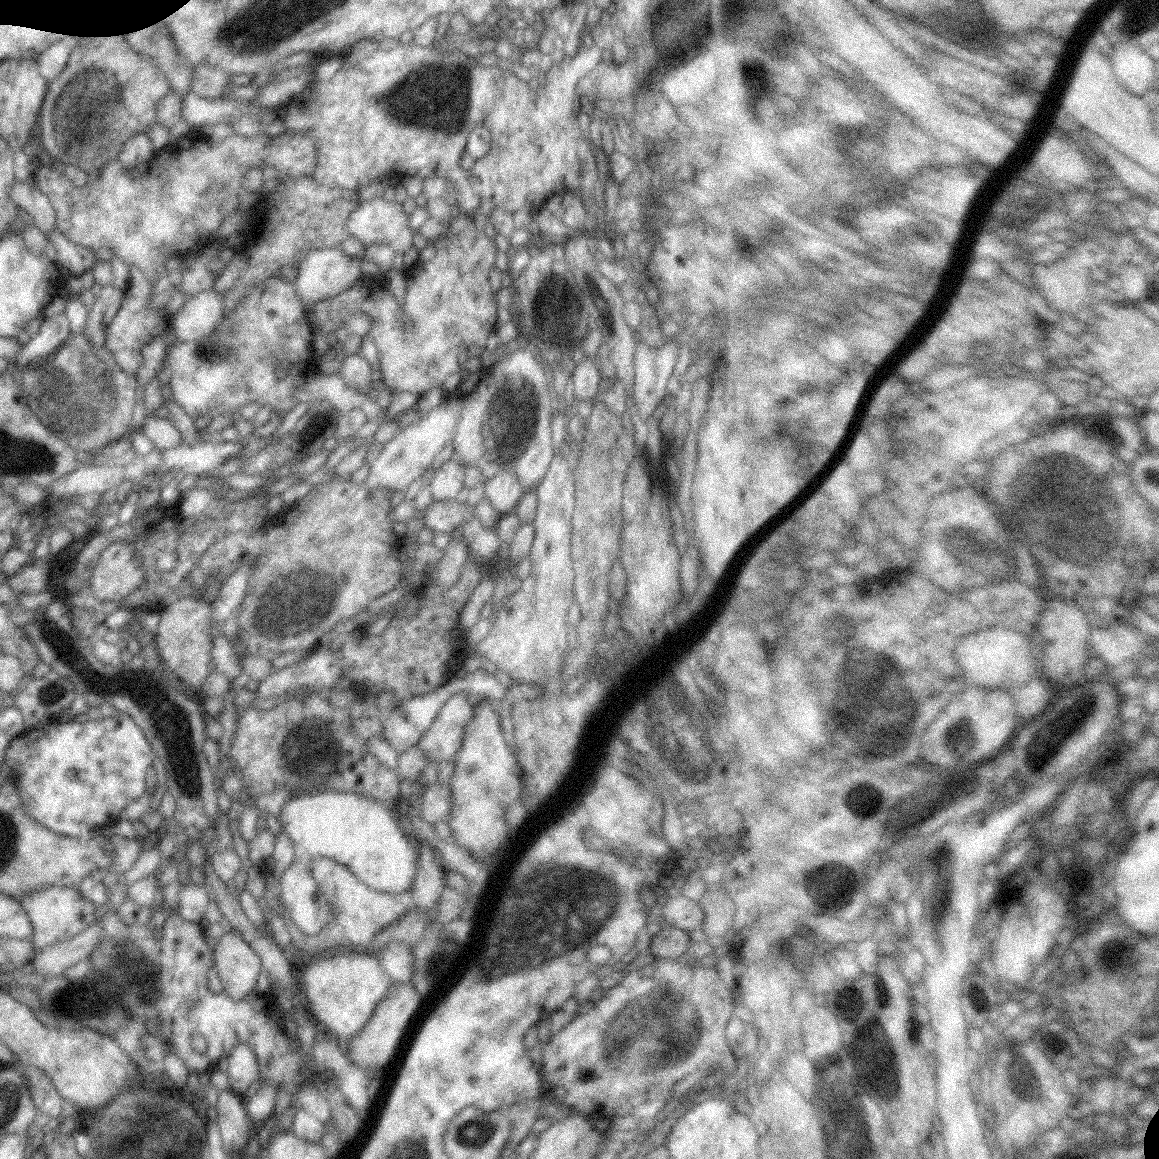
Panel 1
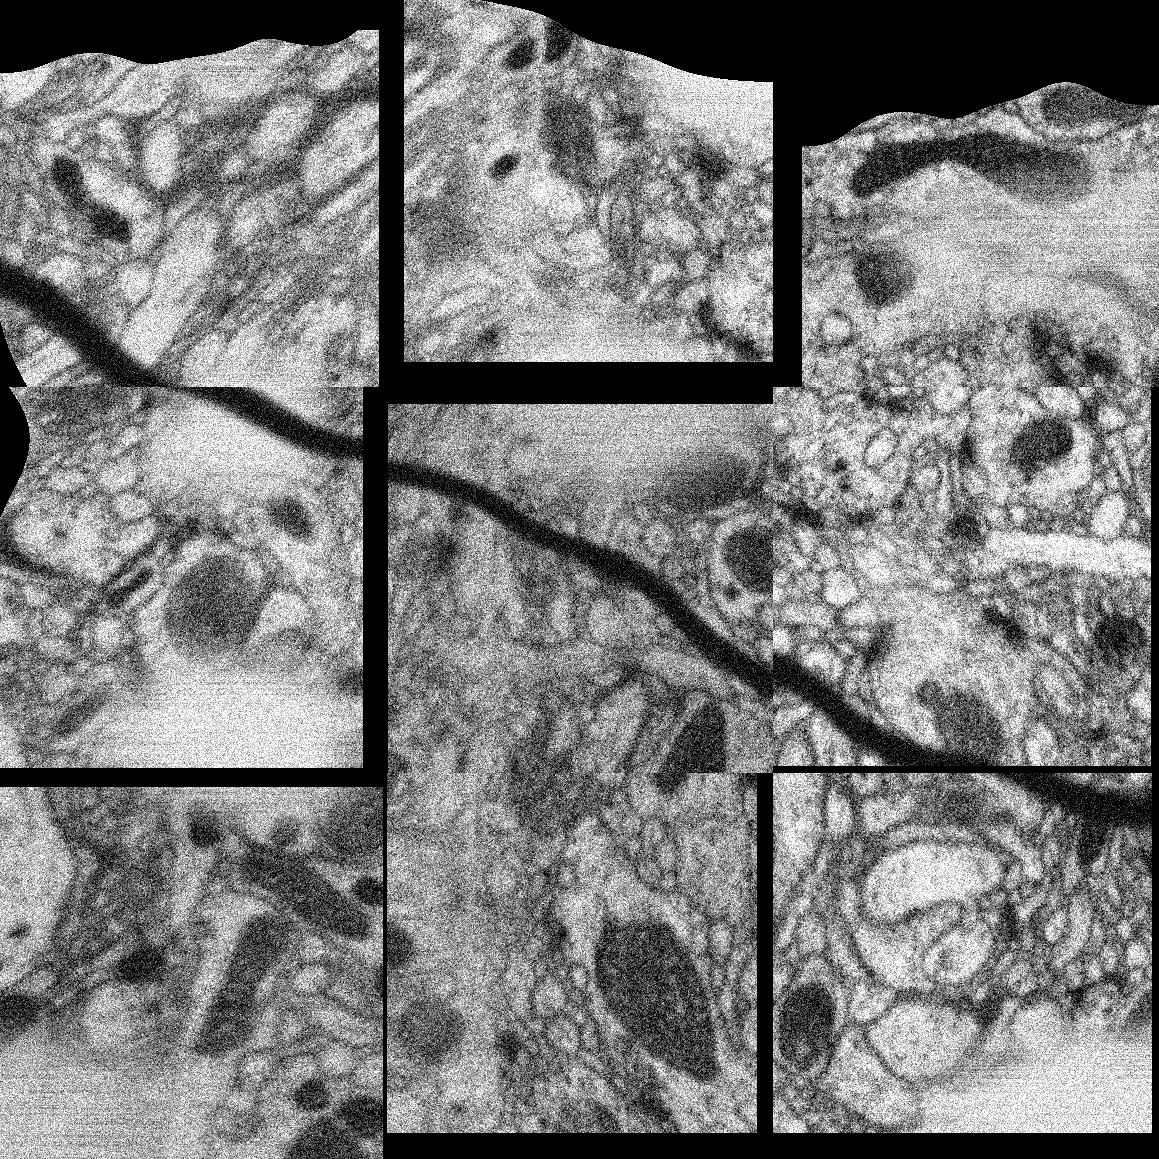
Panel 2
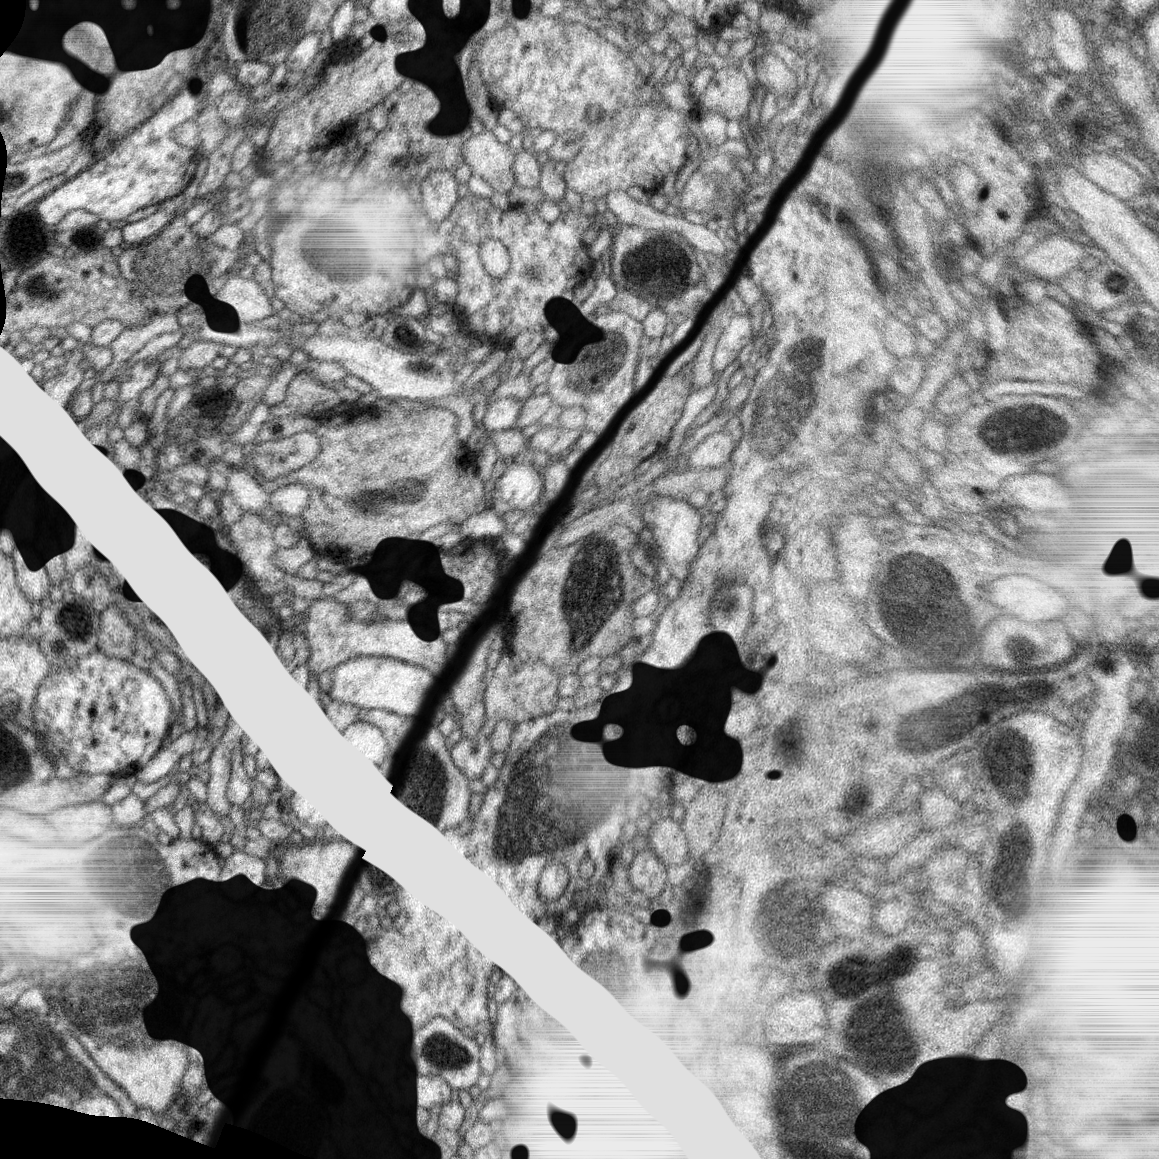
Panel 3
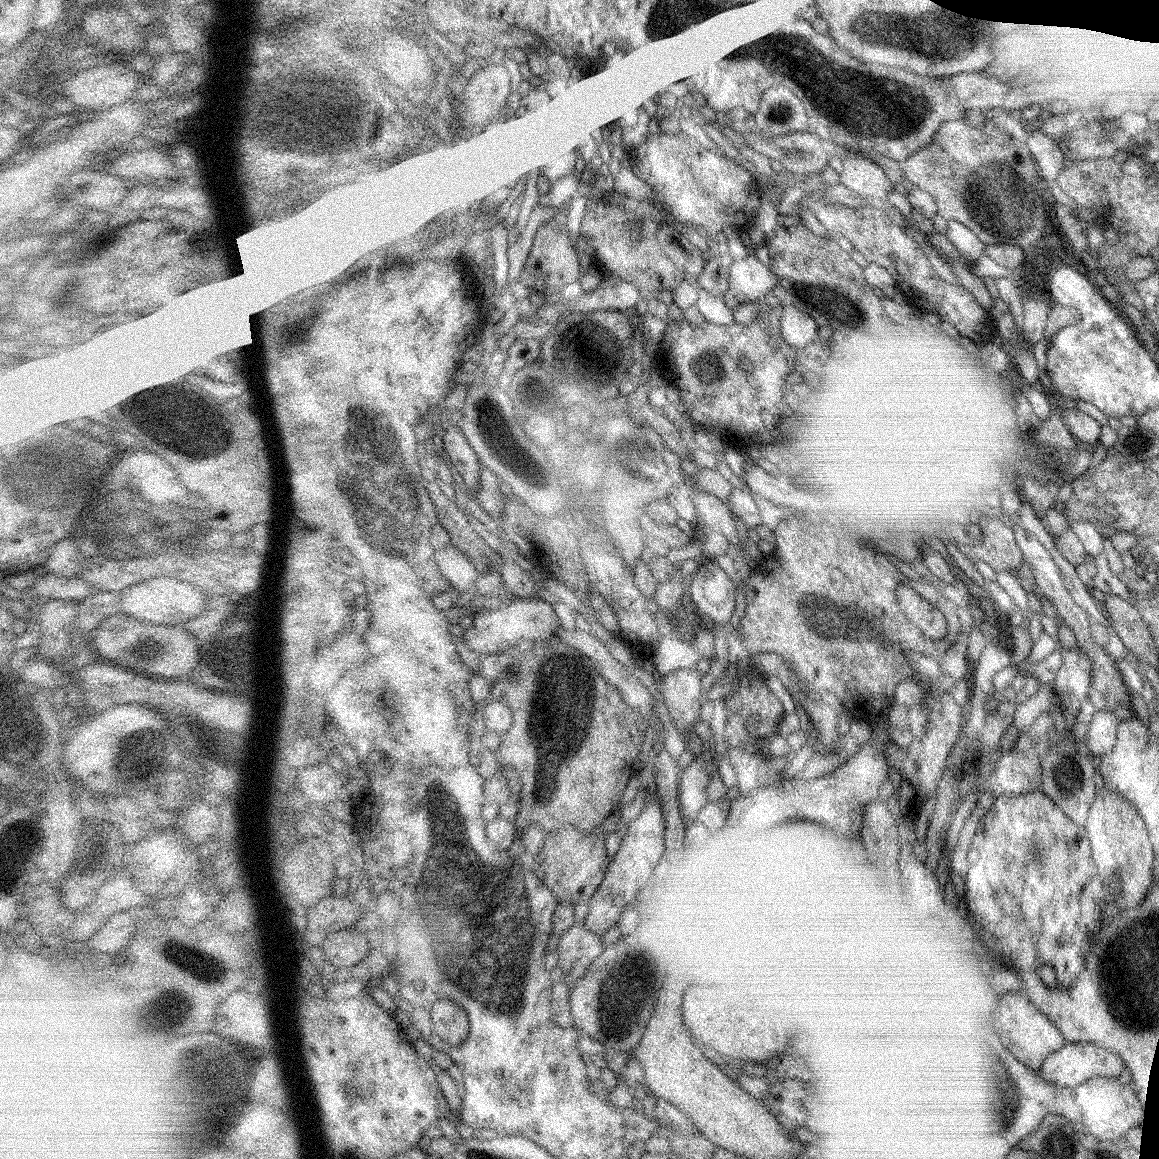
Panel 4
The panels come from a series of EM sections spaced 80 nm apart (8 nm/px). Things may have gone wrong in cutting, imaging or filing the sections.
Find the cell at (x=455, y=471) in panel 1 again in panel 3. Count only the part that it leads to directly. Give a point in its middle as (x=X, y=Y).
(x=502, y=415)

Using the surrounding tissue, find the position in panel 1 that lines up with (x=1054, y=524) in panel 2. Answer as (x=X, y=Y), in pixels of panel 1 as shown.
(x=218, y=432)

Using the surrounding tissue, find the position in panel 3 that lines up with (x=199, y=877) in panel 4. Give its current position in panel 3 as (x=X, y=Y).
(x=905, y=878)

